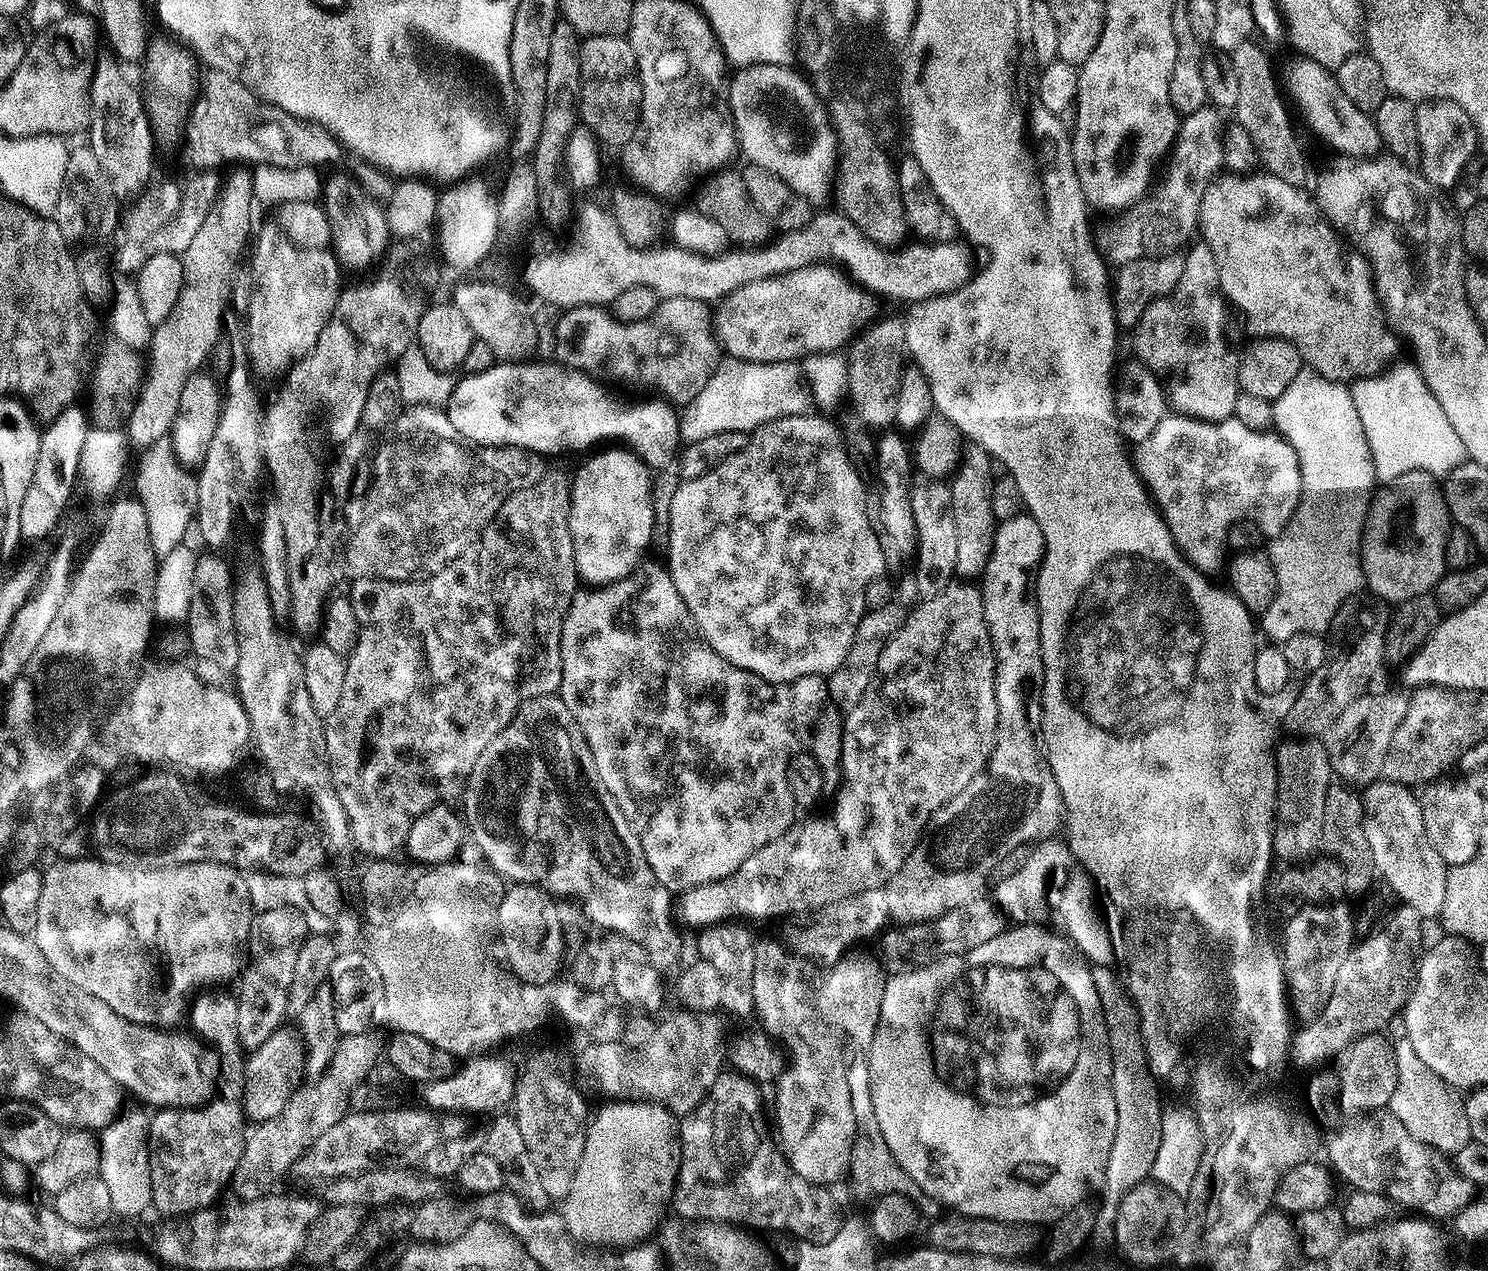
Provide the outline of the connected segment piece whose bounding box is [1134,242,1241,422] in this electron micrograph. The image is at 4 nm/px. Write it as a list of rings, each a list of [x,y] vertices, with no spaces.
[[[1197,242],[1192,249],[1187,249],[1188,257],[1184,260],[1184,269],[1178,272],[1176,276],[1176,285],[1174,290],[1166,296],[1161,296],[1159,300],[1155,300],[1148,309],[1142,314],[1140,321],[1136,323],[1134,335],[1136,335],[1136,352],[1134,352],[1135,359],[1139,360],[1141,364],[1150,369],[1156,376],[1160,377],[1165,389],[1166,399],[1173,409],[1181,416],[1190,416],[1193,420],[1231,420],[1233,419],[1232,411],[1234,410],[1234,402],[1237,396],[1240,395],[1240,383],[1236,380],[1236,364],[1230,362],[1228,364],[1228,344],[1224,341],[1224,332],[1220,327],[1224,324],[1224,316],[1220,313],[1220,308],[1216,303],[1222,300],[1220,290],[1220,279],[1218,278],[1218,266],[1214,262],[1214,256],[1210,250],[1210,246],[1203,242]]]

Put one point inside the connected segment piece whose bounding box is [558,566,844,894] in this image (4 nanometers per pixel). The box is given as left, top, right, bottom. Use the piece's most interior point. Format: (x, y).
(694, 749)

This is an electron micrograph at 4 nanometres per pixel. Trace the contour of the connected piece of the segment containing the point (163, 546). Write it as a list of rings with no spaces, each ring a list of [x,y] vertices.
[[[163,441],[147,445],[143,452],[145,453],[138,464],[135,495],[144,505],[151,546],[156,556],[161,559],[182,543],[184,532],[195,519],[197,477],[189,469],[175,463],[169,455],[166,455],[166,446]]]

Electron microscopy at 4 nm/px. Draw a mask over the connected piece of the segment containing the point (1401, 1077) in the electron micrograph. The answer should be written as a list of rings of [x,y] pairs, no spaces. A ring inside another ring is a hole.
[[[1406,1038],[1397,1039],[1394,1044],[1396,1053],[1396,1085],[1394,1094],[1390,1098],[1387,1107],[1393,1116],[1410,1130],[1412,1137],[1426,1146],[1436,1149],[1441,1154],[1455,1154],[1462,1150],[1472,1140],[1470,1134],[1470,1122],[1466,1122],[1464,1106],[1459,1096],[1449,1085],[1445,1084],[1444,1079],[1418,1054],[1414,1054],[1414,1046]]]

